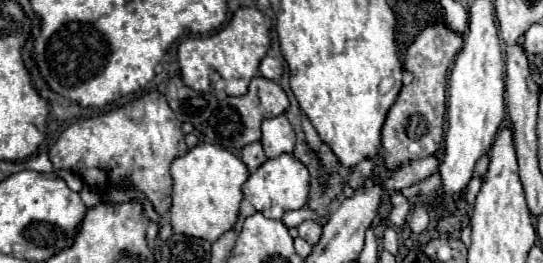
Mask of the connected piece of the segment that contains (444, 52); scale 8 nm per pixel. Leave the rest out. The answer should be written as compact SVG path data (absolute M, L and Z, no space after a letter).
M444 23L426 27L408 47L406 57L404 57L404 69L412 71L414 79L410 85L402 87L382 127L382 153L386 157L388 169L396 169L398 165L408 163L408 161L432 157L442 149L448 69L452 67L462 47L464 47L464 37L454 33Z

